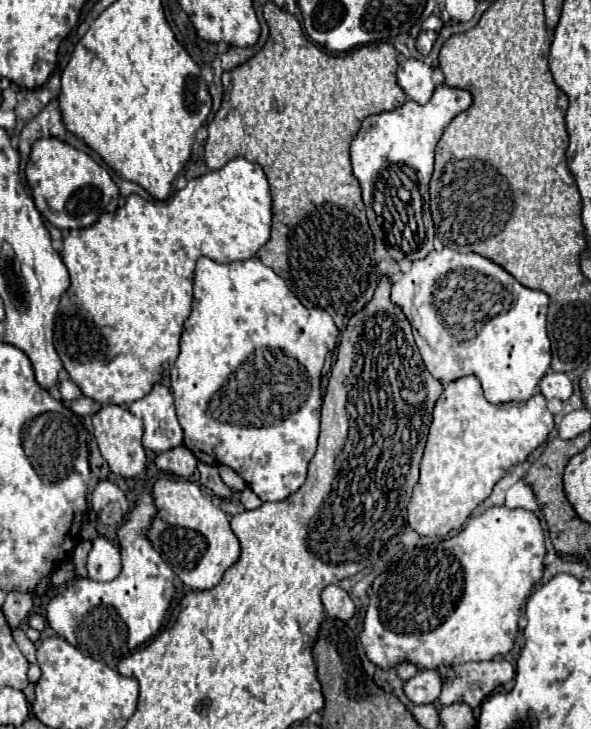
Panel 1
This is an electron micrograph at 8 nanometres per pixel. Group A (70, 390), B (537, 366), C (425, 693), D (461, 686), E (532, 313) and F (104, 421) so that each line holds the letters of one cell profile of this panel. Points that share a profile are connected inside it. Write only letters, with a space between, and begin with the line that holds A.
A
B E
C
D
F

